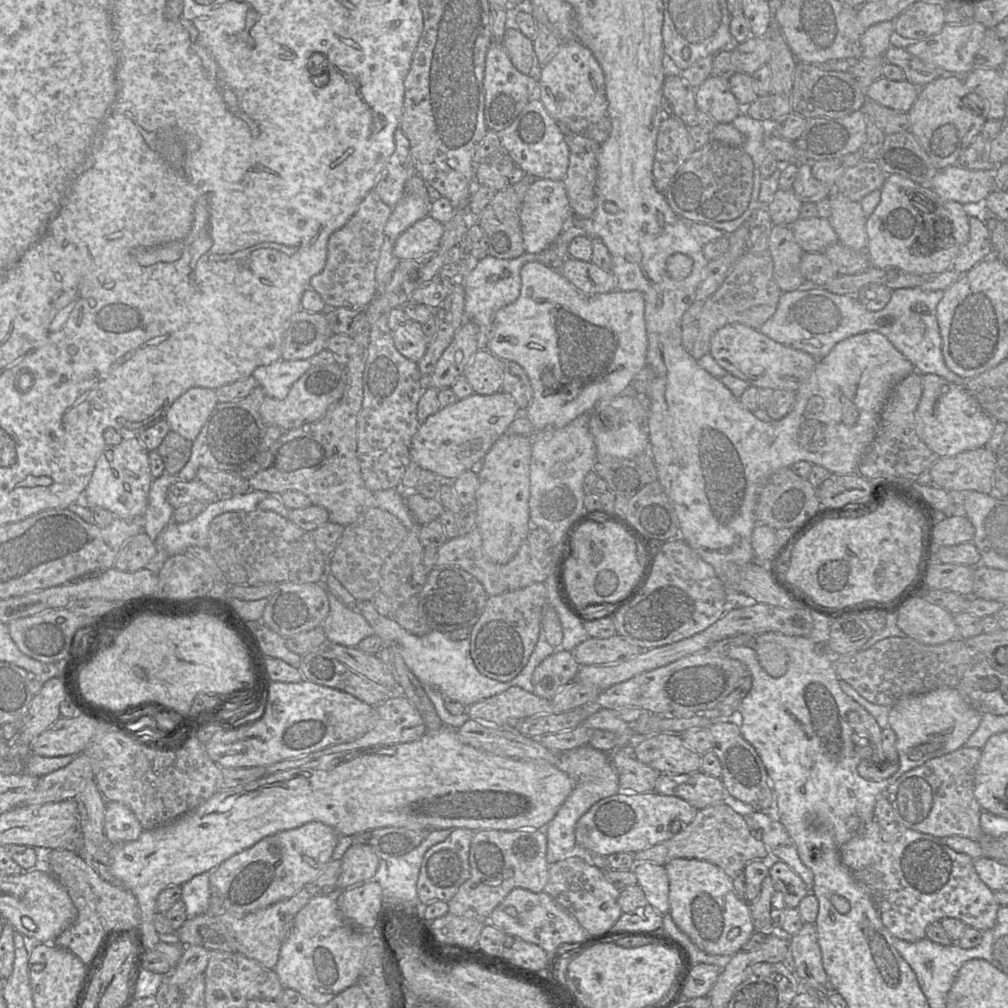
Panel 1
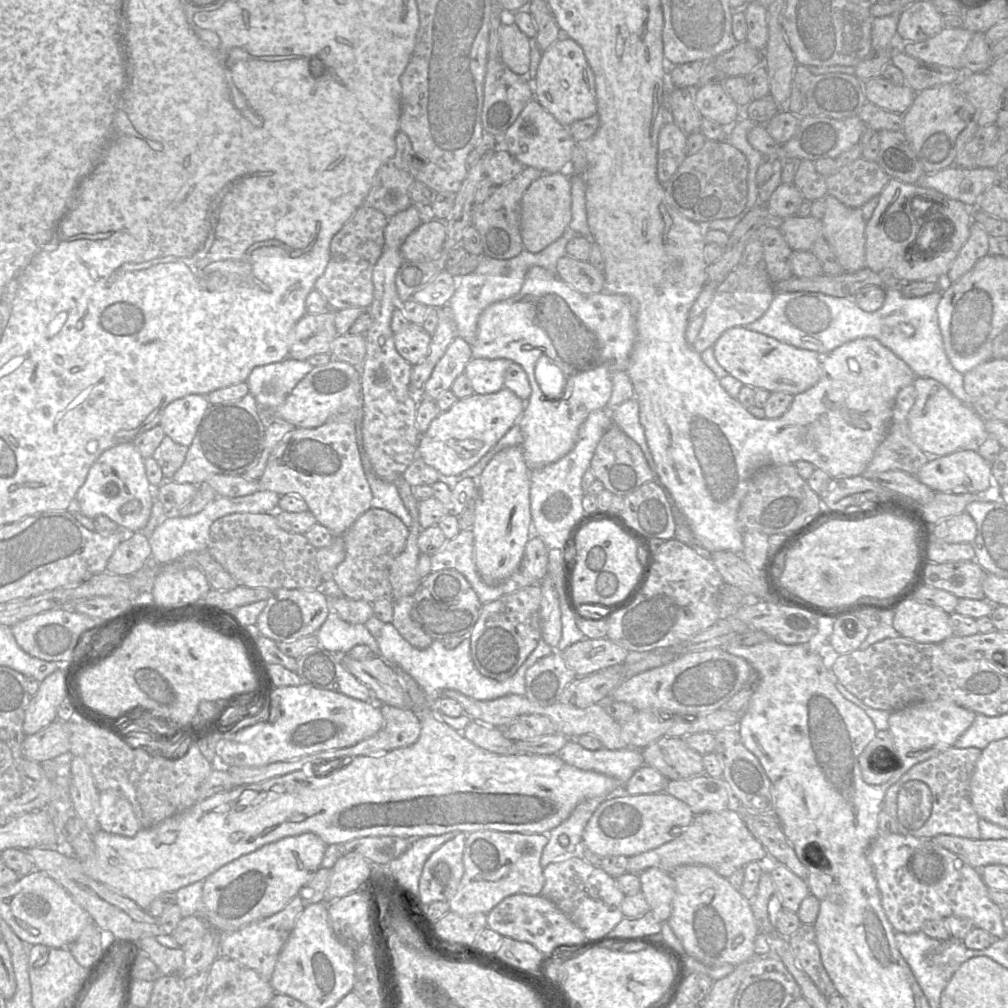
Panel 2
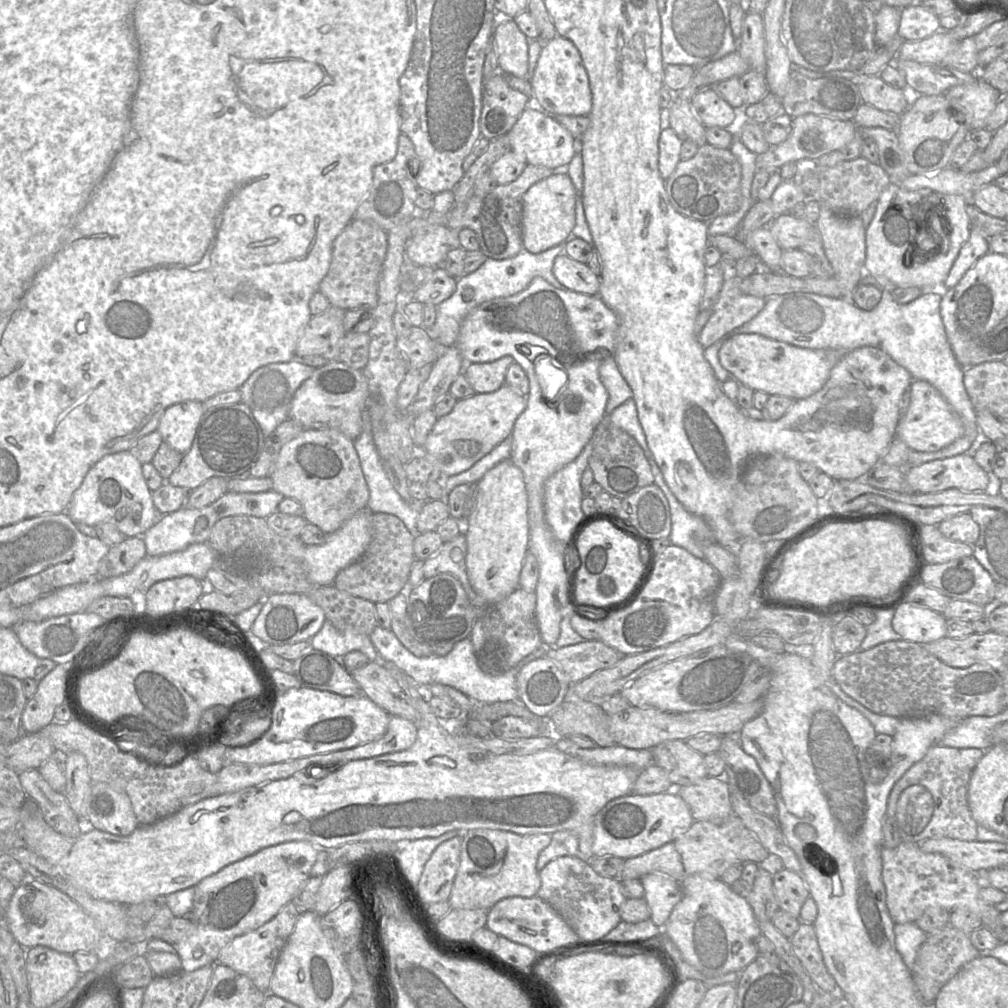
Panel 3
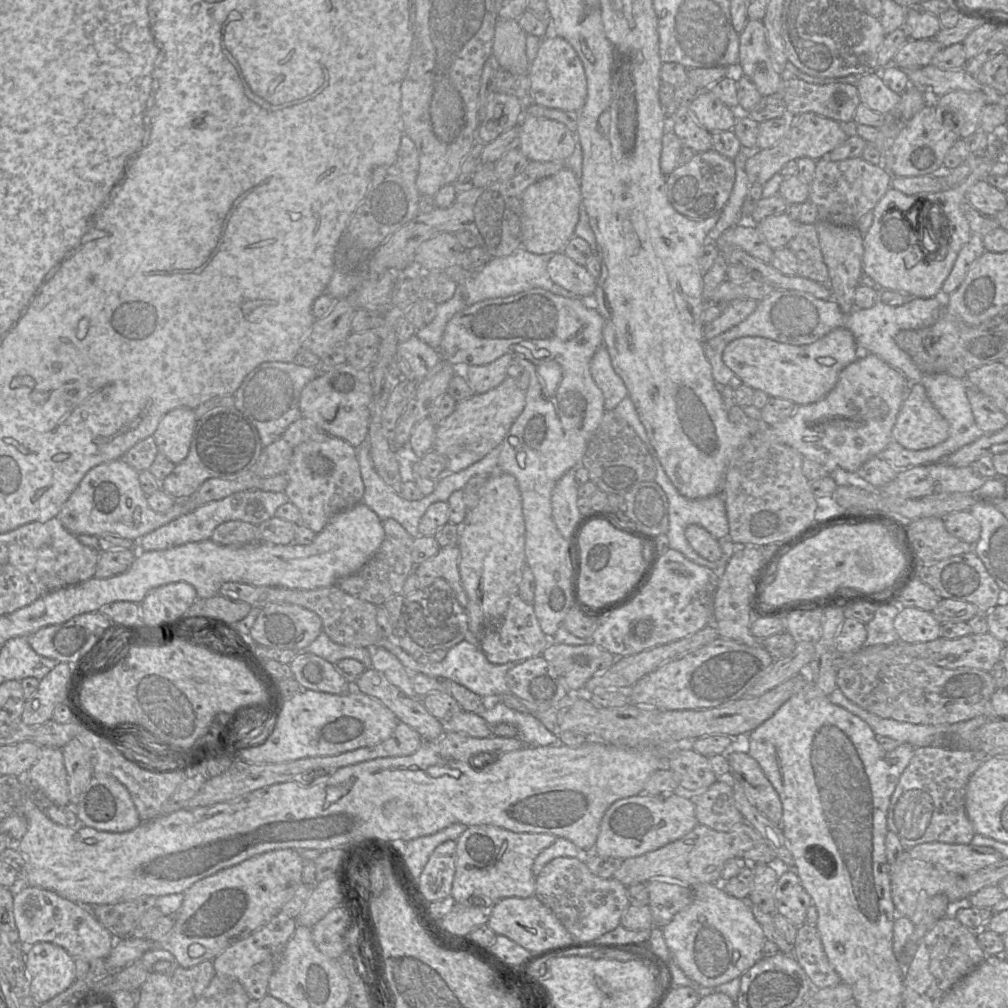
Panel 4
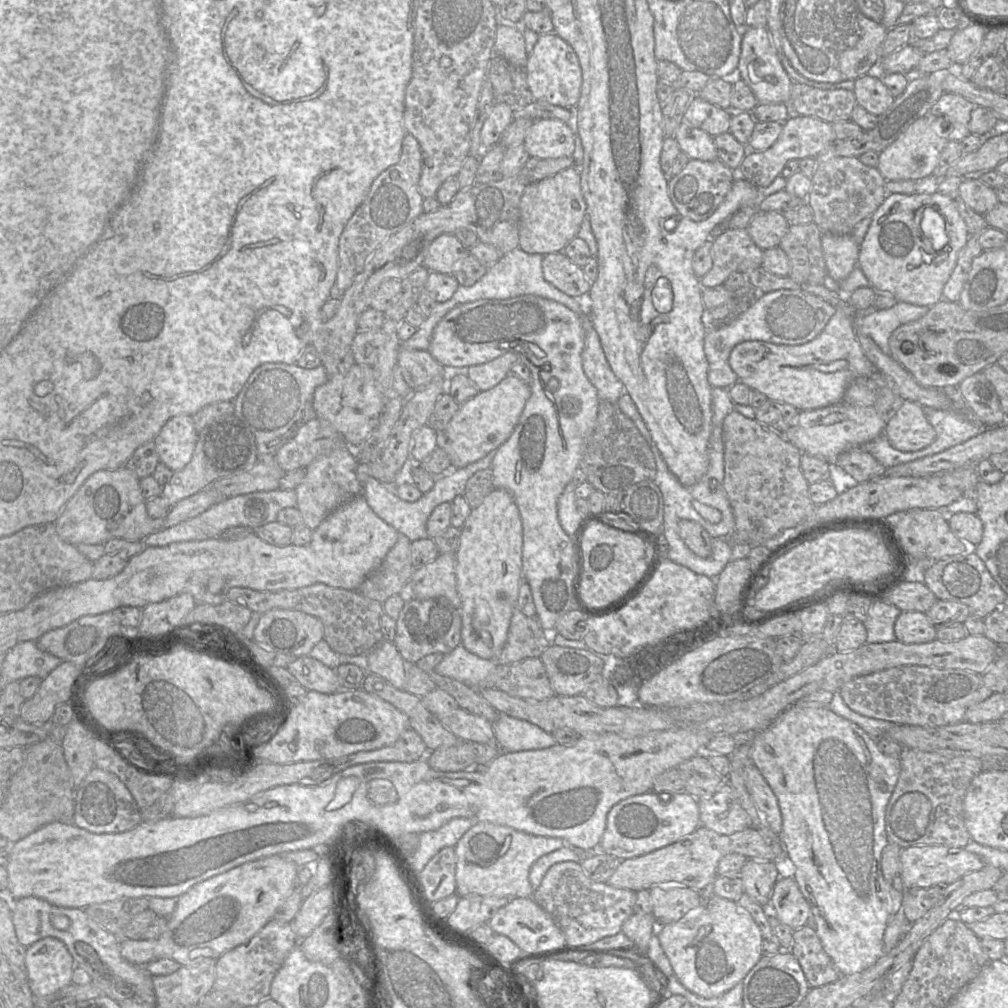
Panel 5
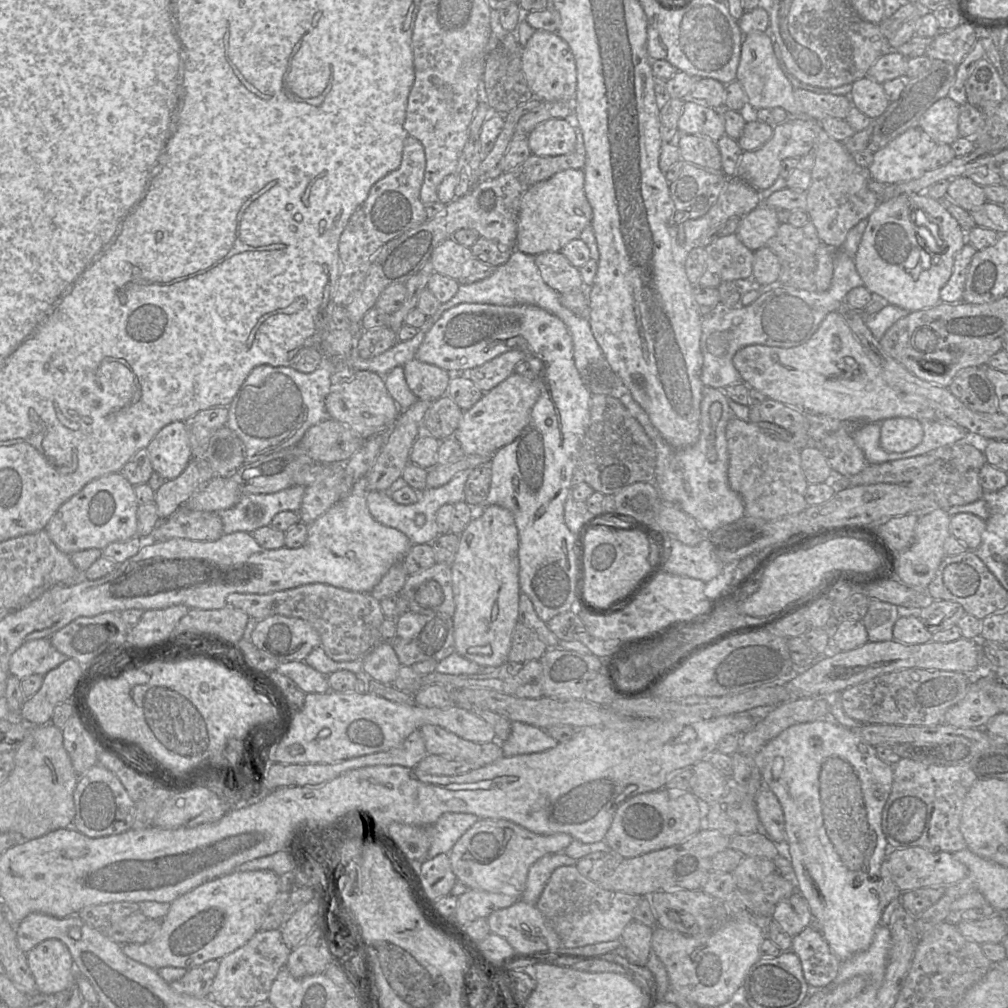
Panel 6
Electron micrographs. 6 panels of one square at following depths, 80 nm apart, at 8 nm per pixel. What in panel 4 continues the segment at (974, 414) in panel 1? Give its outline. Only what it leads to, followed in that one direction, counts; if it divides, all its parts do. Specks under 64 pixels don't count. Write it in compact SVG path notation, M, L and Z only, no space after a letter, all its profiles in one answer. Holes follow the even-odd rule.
M910 383L892 429L893 441L908 450L923 450L944 442L949 436L948 422L942 417L929 399L924 386Z

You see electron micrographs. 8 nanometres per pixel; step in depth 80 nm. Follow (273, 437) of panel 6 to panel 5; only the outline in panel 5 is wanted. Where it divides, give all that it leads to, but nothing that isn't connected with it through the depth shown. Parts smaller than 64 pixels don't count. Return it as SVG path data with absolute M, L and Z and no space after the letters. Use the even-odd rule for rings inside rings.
M264 363L251 373L233 403L234 415L254 435L257 459L275 454L296 435L302 425L316 418L314 391L328 379L322 364L314 369L305 369L296 364Z

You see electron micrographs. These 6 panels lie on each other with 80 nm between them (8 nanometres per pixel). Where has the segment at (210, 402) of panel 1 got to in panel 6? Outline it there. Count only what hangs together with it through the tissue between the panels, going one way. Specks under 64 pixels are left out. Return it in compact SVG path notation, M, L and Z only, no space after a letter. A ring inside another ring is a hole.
M184 421L164 426L146 447L153 471L166 480L178 477L191 459L191 445Z

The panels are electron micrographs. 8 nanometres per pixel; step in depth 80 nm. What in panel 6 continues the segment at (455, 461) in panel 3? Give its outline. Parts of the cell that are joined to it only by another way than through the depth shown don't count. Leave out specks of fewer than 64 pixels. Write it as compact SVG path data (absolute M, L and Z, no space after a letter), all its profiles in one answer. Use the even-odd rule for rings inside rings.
M513 373L463 412L453 437L460 443L465 455L493 455L519 436L529 422L531 410L539 395L539 379L530 380Z

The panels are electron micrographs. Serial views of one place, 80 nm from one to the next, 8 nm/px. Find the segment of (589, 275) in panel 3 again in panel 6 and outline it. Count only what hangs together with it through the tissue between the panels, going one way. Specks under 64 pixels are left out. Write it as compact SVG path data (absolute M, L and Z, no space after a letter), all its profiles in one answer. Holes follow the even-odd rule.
M544 252L535 256L543 281L559 294L584 288L580 269L574 267L559 252Z

